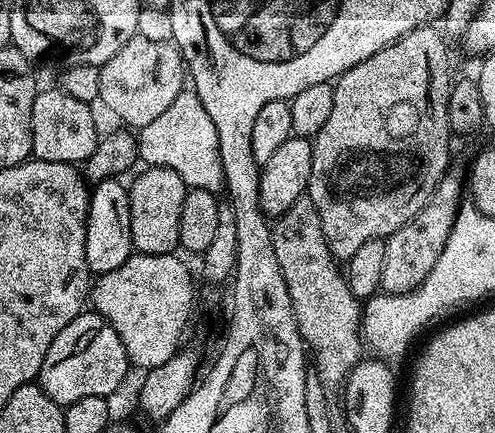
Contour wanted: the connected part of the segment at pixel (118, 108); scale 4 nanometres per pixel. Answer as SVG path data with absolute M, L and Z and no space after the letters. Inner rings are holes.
M135 35L100 68L99 102L128 129L139 129L157 120L186 87L184 59L175 43L146 41Z

